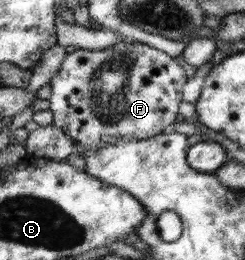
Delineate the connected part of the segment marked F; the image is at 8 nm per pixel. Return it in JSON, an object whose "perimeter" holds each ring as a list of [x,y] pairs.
{"perimeter":[[[122,41],[105,50],[67,53],[49,82],[53,122],[76,144],[103,148],[116,140],[145,140],[170,131],[183,102],[185,68],[161,49],[141,41]]]}

